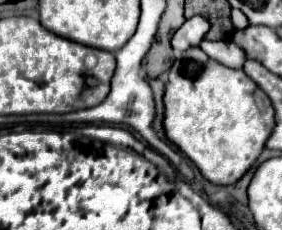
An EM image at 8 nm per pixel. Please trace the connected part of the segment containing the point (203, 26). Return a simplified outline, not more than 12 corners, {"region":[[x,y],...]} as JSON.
{"region":[[191,17],[175,31],[175,51],[199,47],[211,23]]}

